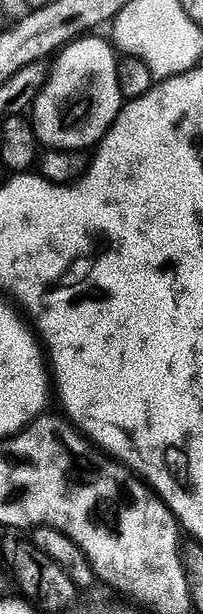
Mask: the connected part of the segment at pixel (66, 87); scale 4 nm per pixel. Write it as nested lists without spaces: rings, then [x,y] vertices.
[[[92,34],[71,41],[55,60],[56,65],[51,65],[48,80],[30,112],[36,139],[48,150],[74,152],[95,149],[116,121],[122,107],[117,53],[107,39],[99,40],[96,34]]]

